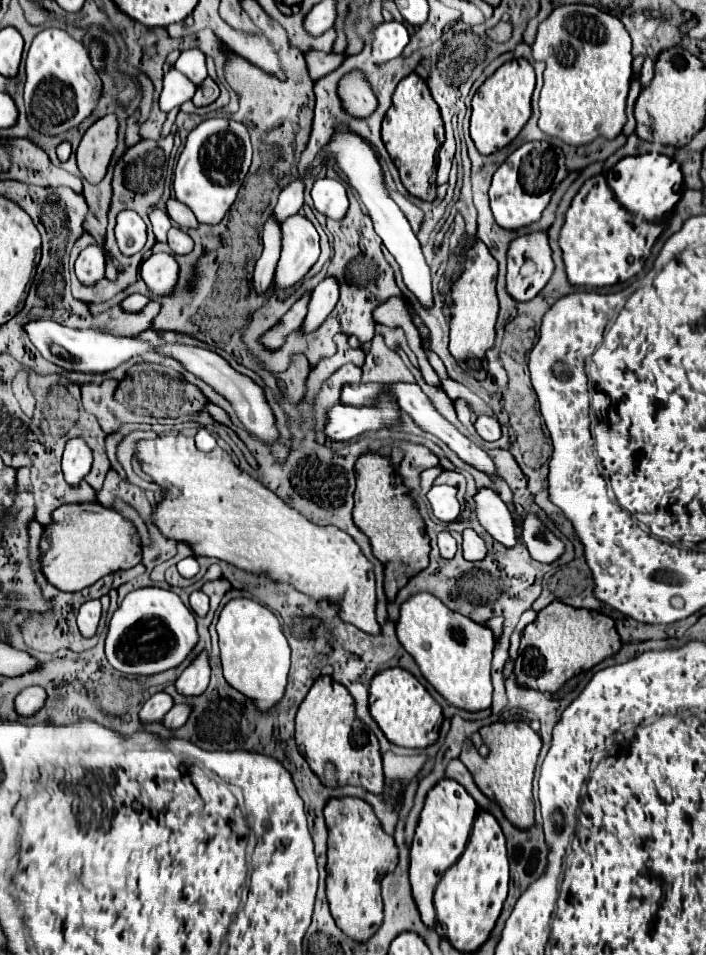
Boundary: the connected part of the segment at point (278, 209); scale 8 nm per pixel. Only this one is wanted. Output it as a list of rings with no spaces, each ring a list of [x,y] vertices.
[[[294,179],[282,189],[278,203],[274,207],[274,215],[278,215],[278,219],[284,221],[286,217],[298,213],[302,209],[302,205],[304,205],[304,181]]]

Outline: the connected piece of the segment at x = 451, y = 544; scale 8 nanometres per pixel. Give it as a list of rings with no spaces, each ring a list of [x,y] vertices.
[[[448,531],[438,533],[438,547],[440,547],[440,555],[446,559],[454,557],[454,553],[456,553],[456,541]]]

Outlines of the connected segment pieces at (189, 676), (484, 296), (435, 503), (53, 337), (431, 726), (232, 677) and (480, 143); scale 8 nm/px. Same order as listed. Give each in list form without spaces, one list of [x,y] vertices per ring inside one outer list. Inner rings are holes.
[[[202,651],[176,679],[176,689],[184,695],[200,695],[208,687],[208,681],[210,681],[210,663],[208,653]]]
[[[476,239],[466,253],[466,267],[458,281],[452,285],[452,319],[450,319],[450,353],[458,365],[476,379],[486,377],[486,351],[494,345],[494,325],[498,315],[496,299],[496,273],[498,263],[488,247]]]
[[[432,485],[430,491],[426,493],[426,499],[430,501],[432,513],[444,523],[454,521],[460,513],[460,503],[456,499],[456,489],[450,487],[450,485]]]
[[[32,321],[30,325],[26,325],[26,333],[44,359],[66,371],[78,371],[78,373],[108,373],[118,365],[126,363],[128,359],[152,349],[148,341],[142,341],[134,335],[114,335],[106,329],[94,329],[94,327],[70,329],[56,321]]]
[[[394,667],[380,671],[370,685],[370,711],[378,721],[384,735],[400,747],[424,749],[438,741],[438,731],[442,725],[442,707],[432,699],[432,695],[418,683],[418,679],[406,669]]]
[[[238,597],[222,607],[216,629],[226,681],[240,693],[252,697],[260,709],[270,709],[282,697],[290,669],[290,645],[276,615],[254,599]]]
[[[512,59],[504,63],[472,97],[470,137],[482,155],[492,155],[504,149],[522,131],[532,114],[531,101],[536,85],[536,75],[526,59]]]

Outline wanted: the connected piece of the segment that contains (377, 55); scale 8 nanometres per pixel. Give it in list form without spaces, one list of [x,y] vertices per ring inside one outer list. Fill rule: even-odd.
[[[382,21],[372,27],[372,59],[374,65],[384,65],[402,55],[408,45],[408,31],[398,21]]]

